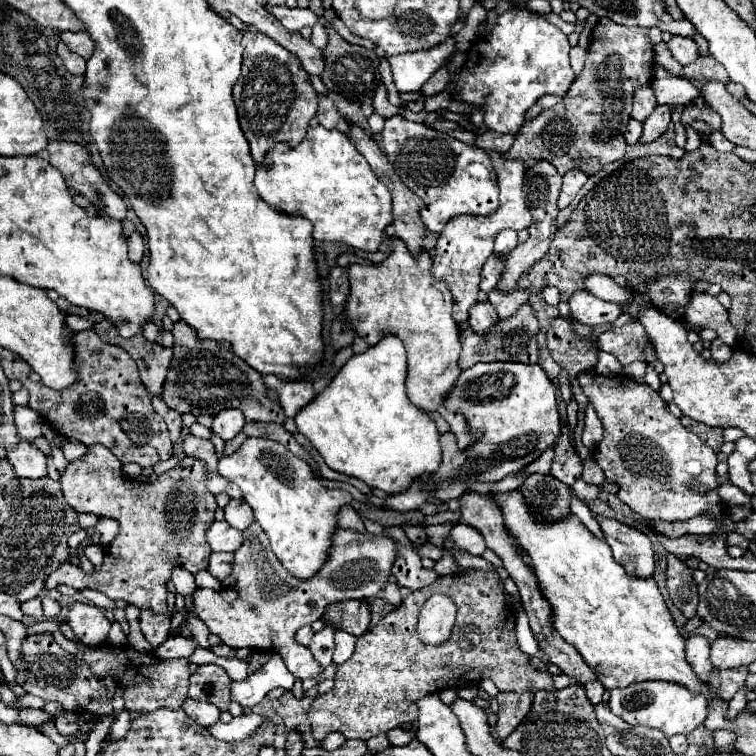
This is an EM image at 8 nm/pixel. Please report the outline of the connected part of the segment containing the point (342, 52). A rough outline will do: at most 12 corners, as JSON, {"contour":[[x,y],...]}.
{"contour":[[328,27],[324,85],[364,103],[380,85],[380,57]]}

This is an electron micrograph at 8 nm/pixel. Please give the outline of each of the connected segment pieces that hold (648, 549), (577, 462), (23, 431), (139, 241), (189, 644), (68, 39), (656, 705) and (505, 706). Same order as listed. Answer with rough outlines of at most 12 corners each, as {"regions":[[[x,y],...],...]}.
{"regions":[[[592,513],[612,557],[632,577],[652,577],[654,551],[636,527]],[[562,429],[550,473],[568,487],[582,477],[582,459]],[[16,407],[14,421],[20,437],[42,435],[42,417],[30,407]],[[138,231],[128,237],[130,259],[136,263],[144,255],[144,239]],[[166,639],[152,653],[166,661],[190,657],[196,643],[190,639]],[[64,31],[60,39],[70,51],[88,59],[94,41],[86,31]],[[670,681],[610,691],[630,725],[668,737],[704,723],[708,699]],[[498,693],[496,735],[506,739],[526,717],[532,693]]]}

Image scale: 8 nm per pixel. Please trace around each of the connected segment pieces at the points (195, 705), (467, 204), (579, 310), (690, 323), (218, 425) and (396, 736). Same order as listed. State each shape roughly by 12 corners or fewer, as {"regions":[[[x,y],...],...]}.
{"regions":[[[186,699],[182,709],[208,727],[220,719],[220,709],[206,701]],[[386,119],[382,147],[422,221],[498,209],[488,153]],[[586,291],[568,303],[574,319],[590,325],[616,321],[616,303]],[[708,293],[692,295],[686,329],[714,329],[728,347],[736,329],[728,311]],[[224,409],[214,417],[212,431],[232,441],[244,427],[238,409]],[[390,729],[390,745],[406,745],[414,739],[412,731]]]}

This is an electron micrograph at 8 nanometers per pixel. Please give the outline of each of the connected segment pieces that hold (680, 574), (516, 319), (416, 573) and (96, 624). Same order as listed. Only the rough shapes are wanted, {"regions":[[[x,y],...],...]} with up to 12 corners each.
{"regions":[[[668,555],[666,587],[674,605],[692,619],[698,589],[692,569]],[[530,305],[486,335],[460,333],[460,365],[538,363],[538,319]],[[418,555],[402,563],[398,583],[410,591],[436,581],[436,571],[424,569]],[[74,603],[68,625],[78,641],[100,645],[110,621],[94,605]]]}

